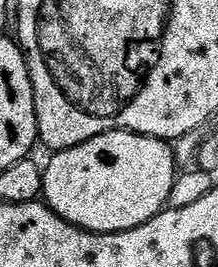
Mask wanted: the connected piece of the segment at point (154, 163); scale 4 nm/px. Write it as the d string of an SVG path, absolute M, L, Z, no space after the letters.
M108 131L91 141L87 141L78 147L72 147L69 151L59 151L52 156L53 160L43 167L45 176L45 186L43 188L44 202L58 215L60 219L65 219L69 223L74 223L76 227L83 231L94 231L97 235L114 235L117 231L130 231L147 221L151 221L160 211L166 210L169 194L173 191L173 178L178 178L179 172L173 160L173 148L164 139L153 139L150 135L137 135L133 131Z

